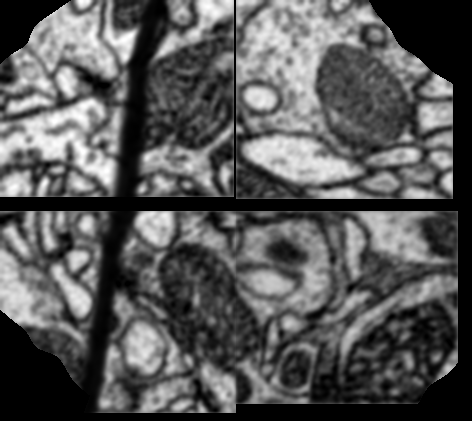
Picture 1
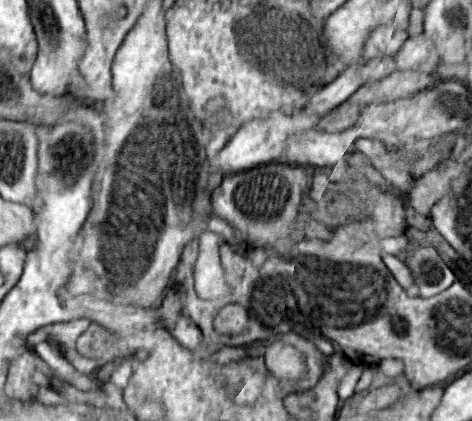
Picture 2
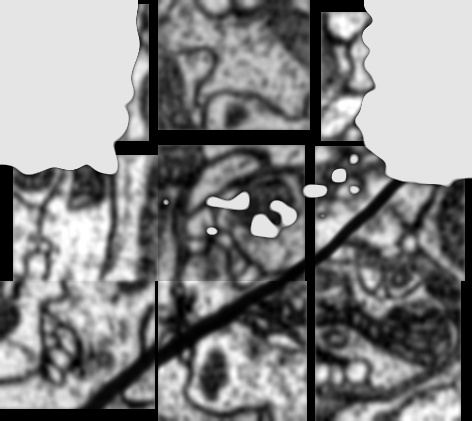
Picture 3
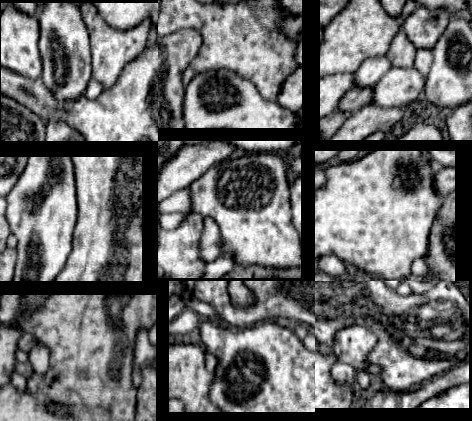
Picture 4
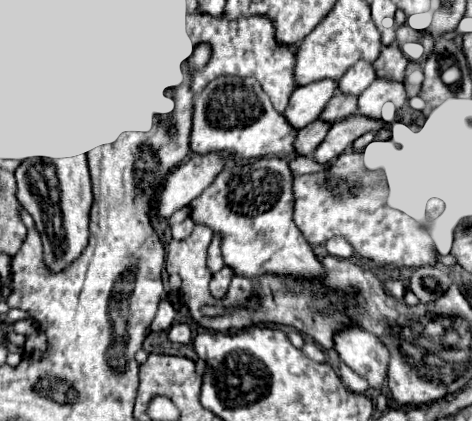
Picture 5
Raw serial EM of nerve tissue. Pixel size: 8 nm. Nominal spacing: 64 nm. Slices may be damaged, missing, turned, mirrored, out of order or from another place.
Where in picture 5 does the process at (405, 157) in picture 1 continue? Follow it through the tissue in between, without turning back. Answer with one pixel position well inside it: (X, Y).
(306, 105)

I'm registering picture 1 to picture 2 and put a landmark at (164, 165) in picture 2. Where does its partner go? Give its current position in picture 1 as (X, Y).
(190, 102)

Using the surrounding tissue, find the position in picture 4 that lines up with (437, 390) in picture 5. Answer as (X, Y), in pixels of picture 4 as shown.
(426, 371)

